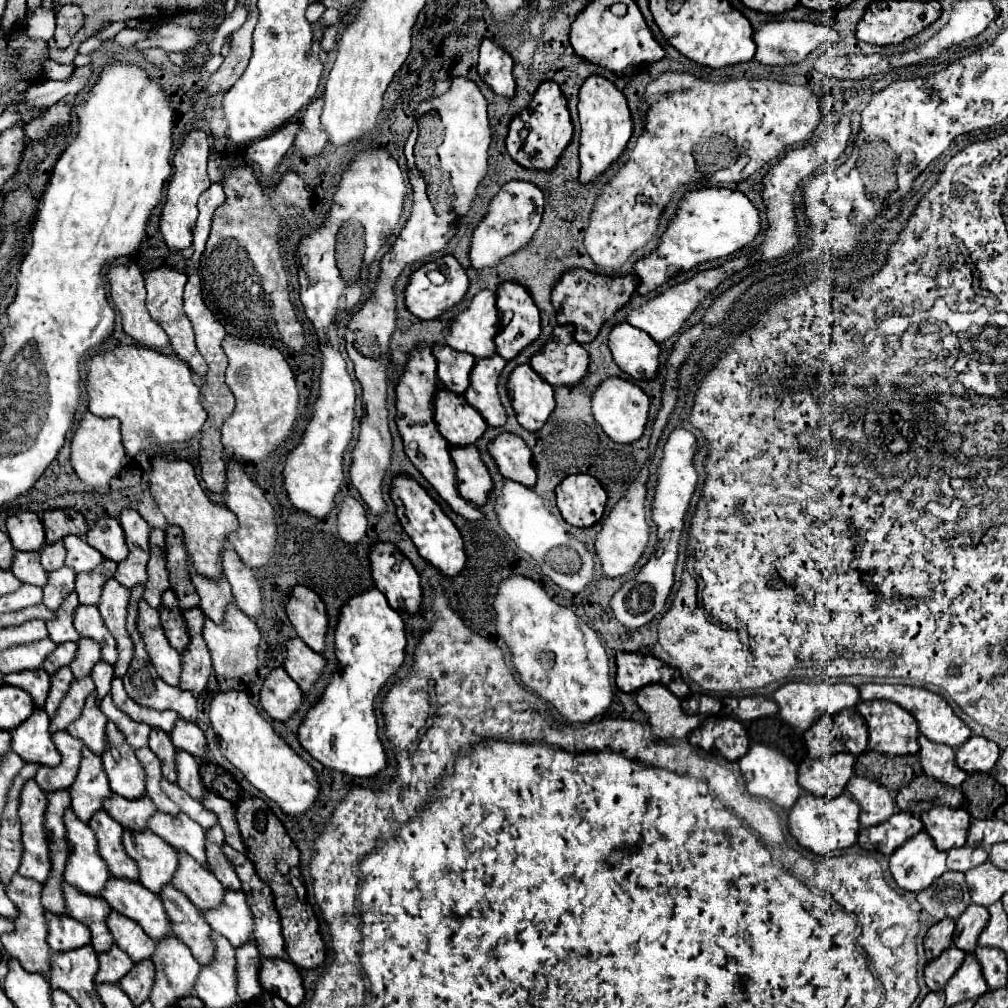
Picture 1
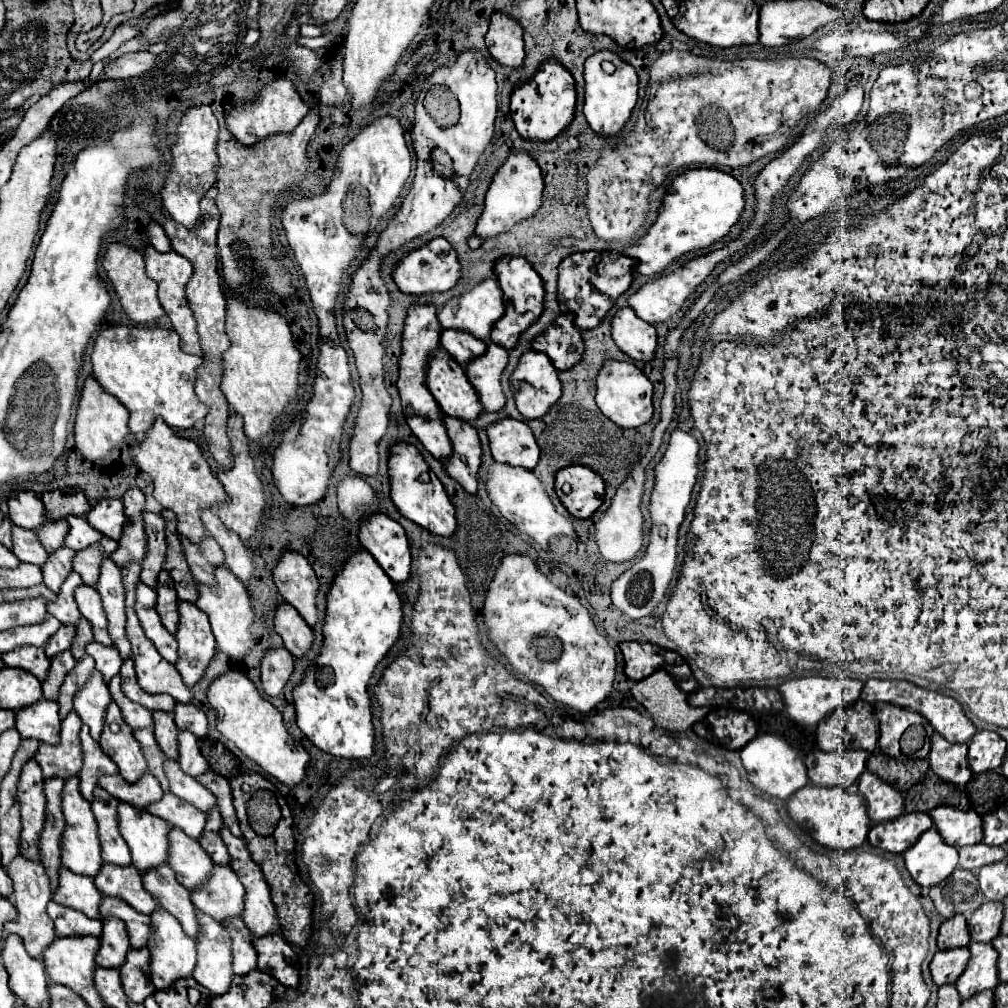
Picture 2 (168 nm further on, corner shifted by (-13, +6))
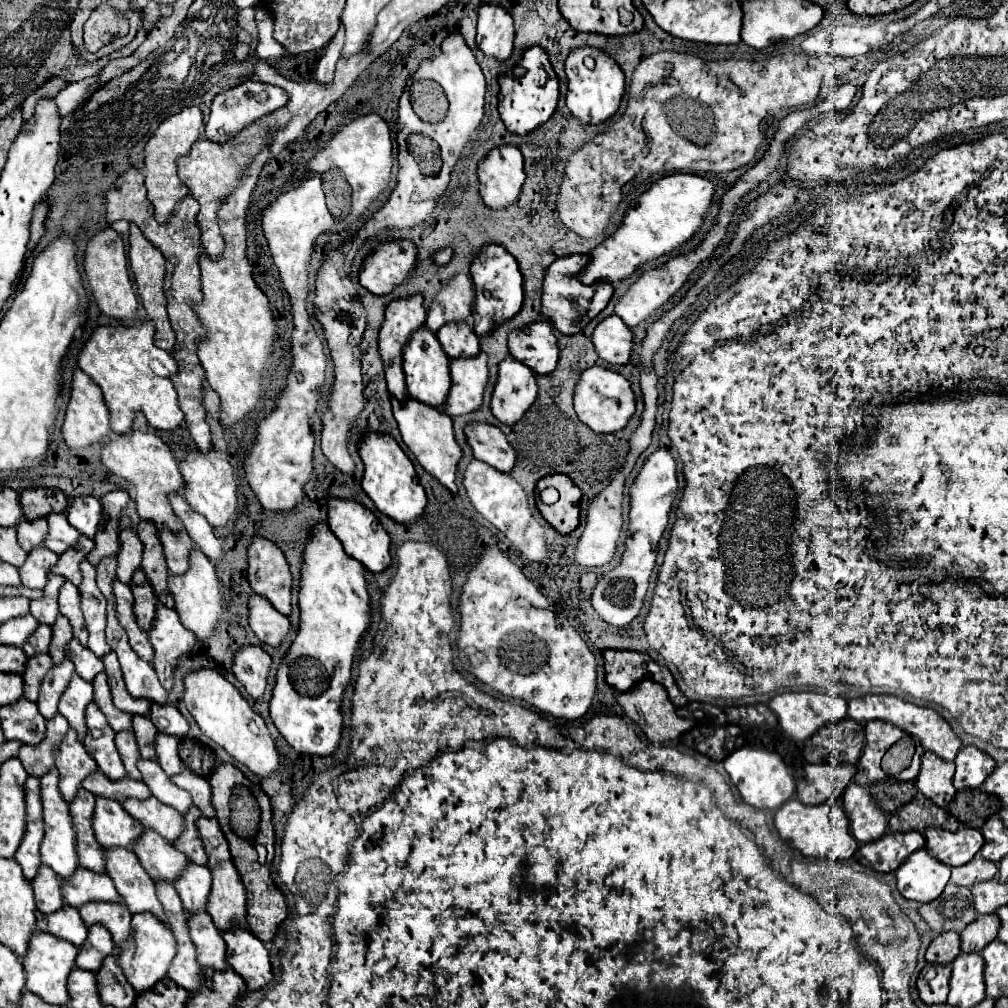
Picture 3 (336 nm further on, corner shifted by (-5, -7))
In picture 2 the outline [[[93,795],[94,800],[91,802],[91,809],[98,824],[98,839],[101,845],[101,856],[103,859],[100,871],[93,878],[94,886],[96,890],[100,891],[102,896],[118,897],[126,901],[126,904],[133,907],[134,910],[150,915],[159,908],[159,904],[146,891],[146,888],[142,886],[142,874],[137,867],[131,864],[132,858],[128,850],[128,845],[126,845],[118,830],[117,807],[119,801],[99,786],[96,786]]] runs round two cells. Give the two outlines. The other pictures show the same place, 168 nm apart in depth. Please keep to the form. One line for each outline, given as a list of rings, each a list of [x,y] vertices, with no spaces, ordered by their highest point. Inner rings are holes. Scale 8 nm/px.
[[[96,786],[93,795],[91,809],[98,824],[98,839],[103,862],[112,865],[130,865],[131,853],[118,830],[118,799],[99,786]]]
[[[103,862],[93,881],[102,896],[118,897],[140,913],[150,915],[159,908],[156,899],[142,886],[141,872],[132,864],[121,866]]]

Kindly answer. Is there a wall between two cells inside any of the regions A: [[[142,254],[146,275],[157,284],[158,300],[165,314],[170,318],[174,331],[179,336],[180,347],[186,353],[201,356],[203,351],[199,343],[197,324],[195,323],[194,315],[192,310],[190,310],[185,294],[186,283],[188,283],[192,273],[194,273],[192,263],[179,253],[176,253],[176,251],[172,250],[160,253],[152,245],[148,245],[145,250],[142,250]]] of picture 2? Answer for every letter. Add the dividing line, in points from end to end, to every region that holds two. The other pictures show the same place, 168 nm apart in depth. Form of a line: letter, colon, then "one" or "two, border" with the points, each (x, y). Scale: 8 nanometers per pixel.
A: one

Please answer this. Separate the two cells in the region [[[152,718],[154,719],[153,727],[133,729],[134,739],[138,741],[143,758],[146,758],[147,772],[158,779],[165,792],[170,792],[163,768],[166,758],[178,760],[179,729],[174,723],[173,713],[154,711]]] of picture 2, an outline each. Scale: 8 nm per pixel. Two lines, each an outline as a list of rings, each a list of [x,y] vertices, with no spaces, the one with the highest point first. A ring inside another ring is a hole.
[[[165,711],[152,712],[154,719],[154,738],[163,751],[166,758],[178,760],[178,733],[179,729],[174,723],[173,713],[165,713]]]
[[[143,727],[142,729],[133,729],[134,739],[138,741],[142,750],[143,758],[147,761],[147,772],[158,779],[161,788],[165,792],[170,792],[166,774],[164,773],[164,762],[166,755],[163,755],[156,738],[154,738],[153,727]]]

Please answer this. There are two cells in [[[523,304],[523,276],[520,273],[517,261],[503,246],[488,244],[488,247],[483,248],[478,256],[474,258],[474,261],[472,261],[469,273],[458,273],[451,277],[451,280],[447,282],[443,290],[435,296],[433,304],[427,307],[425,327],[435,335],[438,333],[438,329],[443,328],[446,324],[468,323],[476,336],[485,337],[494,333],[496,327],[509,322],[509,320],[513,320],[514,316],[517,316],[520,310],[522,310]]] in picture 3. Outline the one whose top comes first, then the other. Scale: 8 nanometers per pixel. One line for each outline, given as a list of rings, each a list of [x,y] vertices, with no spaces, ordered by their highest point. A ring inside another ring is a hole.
[[[488,244],[470,265],[469,276],[476,289],[476,303],[473,311],[473,331],[478,337],[489,336],[495,328],[513,320],[524,304],[523,276],[514,256],[498,244]]]
[[[458,273],[451,277],[451,280],[447,282],[447,285],[442,291],[435,296],[433,304],[427,307],[427,317],[425,321],[425,327],[430,332],[437,334],[438,329],[443,328],[446,324],[451,323],[468,323],[473,327],[473,311],[474,304],[476,303],[476,289],[474,289],[474,283],[469,273]]]

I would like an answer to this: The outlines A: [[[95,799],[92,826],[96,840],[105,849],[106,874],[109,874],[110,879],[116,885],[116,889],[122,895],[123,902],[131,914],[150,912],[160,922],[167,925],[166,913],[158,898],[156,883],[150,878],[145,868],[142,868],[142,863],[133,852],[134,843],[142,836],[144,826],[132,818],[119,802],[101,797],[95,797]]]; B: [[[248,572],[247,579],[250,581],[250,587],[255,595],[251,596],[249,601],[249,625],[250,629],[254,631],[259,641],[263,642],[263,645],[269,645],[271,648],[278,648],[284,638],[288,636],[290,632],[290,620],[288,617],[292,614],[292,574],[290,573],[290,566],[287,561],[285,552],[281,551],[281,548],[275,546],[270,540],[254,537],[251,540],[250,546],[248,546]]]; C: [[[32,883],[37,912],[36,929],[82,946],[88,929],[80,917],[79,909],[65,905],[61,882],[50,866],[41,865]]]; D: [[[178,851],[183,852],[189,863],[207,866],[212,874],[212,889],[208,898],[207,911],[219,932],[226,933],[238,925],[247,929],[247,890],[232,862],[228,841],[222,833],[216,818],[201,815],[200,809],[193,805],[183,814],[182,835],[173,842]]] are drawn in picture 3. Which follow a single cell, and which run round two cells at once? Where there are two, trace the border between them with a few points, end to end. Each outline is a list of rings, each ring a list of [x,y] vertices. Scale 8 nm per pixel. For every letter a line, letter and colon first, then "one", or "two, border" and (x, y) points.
A: two, border (132, 849), (112, 847), (105, 850)
B: two, border (255, 595), (265, 597), (287, 617)
C: two, border (64, 904), (51, 913), (37, 911)
D: two, border (201, 815), (195, 823), (198, 834), (201, 837), (203, 850), (207, 855), (207, 865)

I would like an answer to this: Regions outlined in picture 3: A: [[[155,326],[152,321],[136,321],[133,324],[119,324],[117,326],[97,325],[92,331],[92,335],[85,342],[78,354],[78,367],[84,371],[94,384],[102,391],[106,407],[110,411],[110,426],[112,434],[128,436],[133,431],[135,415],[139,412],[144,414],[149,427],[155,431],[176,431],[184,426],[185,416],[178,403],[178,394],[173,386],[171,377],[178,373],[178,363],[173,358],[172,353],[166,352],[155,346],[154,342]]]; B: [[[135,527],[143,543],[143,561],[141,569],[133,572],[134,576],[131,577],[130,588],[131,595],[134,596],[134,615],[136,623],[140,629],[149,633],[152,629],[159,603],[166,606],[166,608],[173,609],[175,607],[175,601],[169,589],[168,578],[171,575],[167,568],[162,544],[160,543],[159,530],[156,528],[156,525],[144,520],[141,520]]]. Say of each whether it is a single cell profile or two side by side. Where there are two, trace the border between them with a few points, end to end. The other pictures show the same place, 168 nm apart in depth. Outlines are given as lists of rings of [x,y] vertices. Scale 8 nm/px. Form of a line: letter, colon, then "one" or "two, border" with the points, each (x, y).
A: one
B: two, border (141, 569), (150, 586), (159, 602)

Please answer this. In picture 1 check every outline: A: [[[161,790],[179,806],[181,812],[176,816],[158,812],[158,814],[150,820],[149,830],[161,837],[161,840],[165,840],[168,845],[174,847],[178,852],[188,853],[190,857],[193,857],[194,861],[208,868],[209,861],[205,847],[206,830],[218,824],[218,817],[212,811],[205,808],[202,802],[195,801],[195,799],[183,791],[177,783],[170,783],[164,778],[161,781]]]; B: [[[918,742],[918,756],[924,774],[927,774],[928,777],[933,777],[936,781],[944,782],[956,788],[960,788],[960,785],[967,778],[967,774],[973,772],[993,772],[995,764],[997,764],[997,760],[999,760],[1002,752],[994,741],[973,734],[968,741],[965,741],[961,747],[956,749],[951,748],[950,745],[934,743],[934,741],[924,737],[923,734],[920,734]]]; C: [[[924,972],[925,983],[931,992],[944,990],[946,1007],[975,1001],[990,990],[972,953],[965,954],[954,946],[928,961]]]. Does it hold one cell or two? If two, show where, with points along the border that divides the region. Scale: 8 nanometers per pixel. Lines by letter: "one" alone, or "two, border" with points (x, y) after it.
A: two, border (181, 812), (184, 812), (205, 830)
B: two, border (955, 749), (956, 764), (967, 773)
C: two, border (966, 954), (960, 967), (948, 979), (944, 989)

